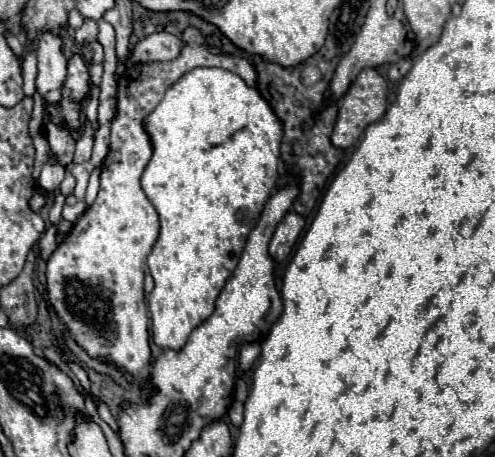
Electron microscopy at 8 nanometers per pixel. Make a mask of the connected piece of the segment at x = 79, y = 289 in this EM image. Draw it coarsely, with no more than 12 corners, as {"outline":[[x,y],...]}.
{"outline":[[209,53],[121,75],[99,195],[51,253],[49,303],[89,357],[155,393],[143,279],[159,237],[143,119]]}

